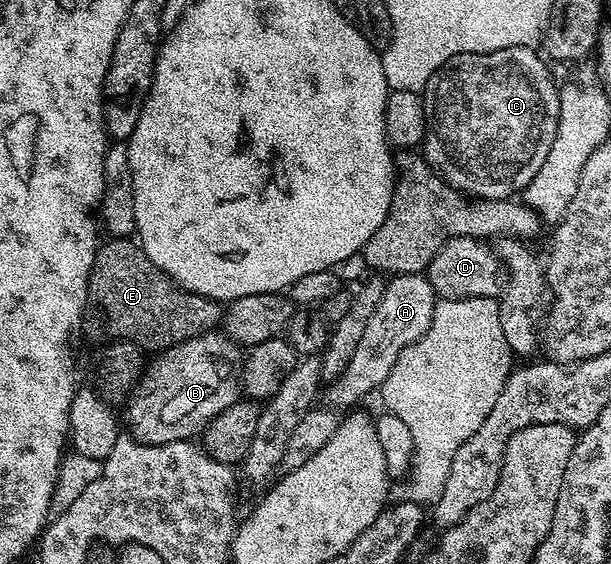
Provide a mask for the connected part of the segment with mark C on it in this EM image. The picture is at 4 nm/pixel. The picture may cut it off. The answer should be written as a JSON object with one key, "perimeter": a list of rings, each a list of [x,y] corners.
{"perimeter":[[[513,47],[512,49],[500,50],[496,53],[481,55],[480,53],[464,53],[452,57],[443,67],[429,79],[424,85],[424,102],[428,126],[426,128],[424,146],[424,156],[426,162],[441,179],[452,186],[455,190],[461,192],[467,197],[479,199],[509,199],[517,196],[527,185],[530,179],[540,173],[540,165],[548,158],[548,149],[552,148],[552,141],[556,137],[558,118],[560,117],[560,101],[558,93],[559,84],[554,84],[554,79],[550,76],[550,71],[546,68],[547,60],[539,52],[531,47]]]}

